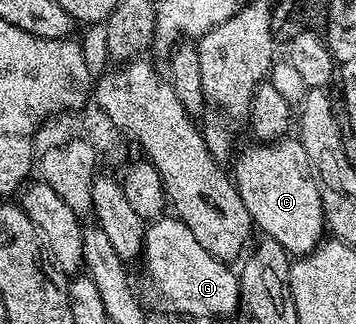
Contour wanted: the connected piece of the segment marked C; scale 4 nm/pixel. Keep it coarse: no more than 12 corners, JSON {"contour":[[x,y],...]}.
{"contour":[[299,139],[256,142],[234,179],[253,225],[293,257],[326,236]]}

